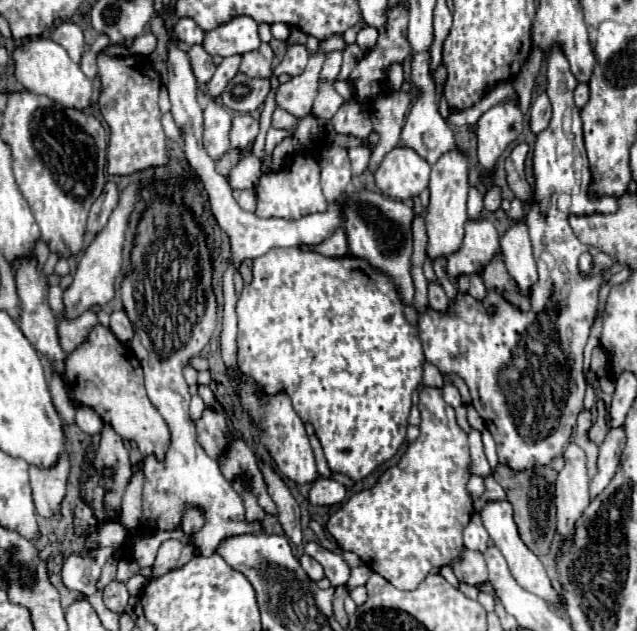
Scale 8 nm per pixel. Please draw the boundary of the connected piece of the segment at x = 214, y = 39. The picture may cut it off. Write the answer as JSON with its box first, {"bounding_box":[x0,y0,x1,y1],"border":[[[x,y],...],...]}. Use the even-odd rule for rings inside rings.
{"bounding_box":[203,16,261,56],"border":[[[235,16],[229,22],[205,32],[203,48],[215,56],[233,56],[255,50],[261,44],[257,36],[257,22],[249,16]]]}

